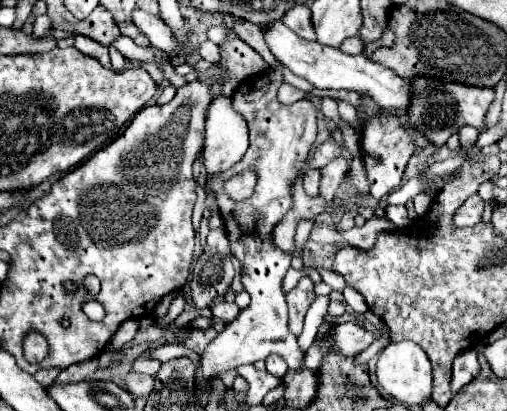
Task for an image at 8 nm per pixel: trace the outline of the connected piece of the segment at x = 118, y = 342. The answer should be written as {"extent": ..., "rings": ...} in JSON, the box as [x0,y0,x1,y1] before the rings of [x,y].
{"extent":[111,320,139,348],"rings":[[[125,320],[121,326],[119,326],[119,330],[117,330],[117,334],[113,336],[113,340],[111,340],[111,348],[123,348],[125,344],[129,344],[133,338],[135,338],[135,334],[137,334],[137,330],[139,330],[139,322],[137,320]]]}

